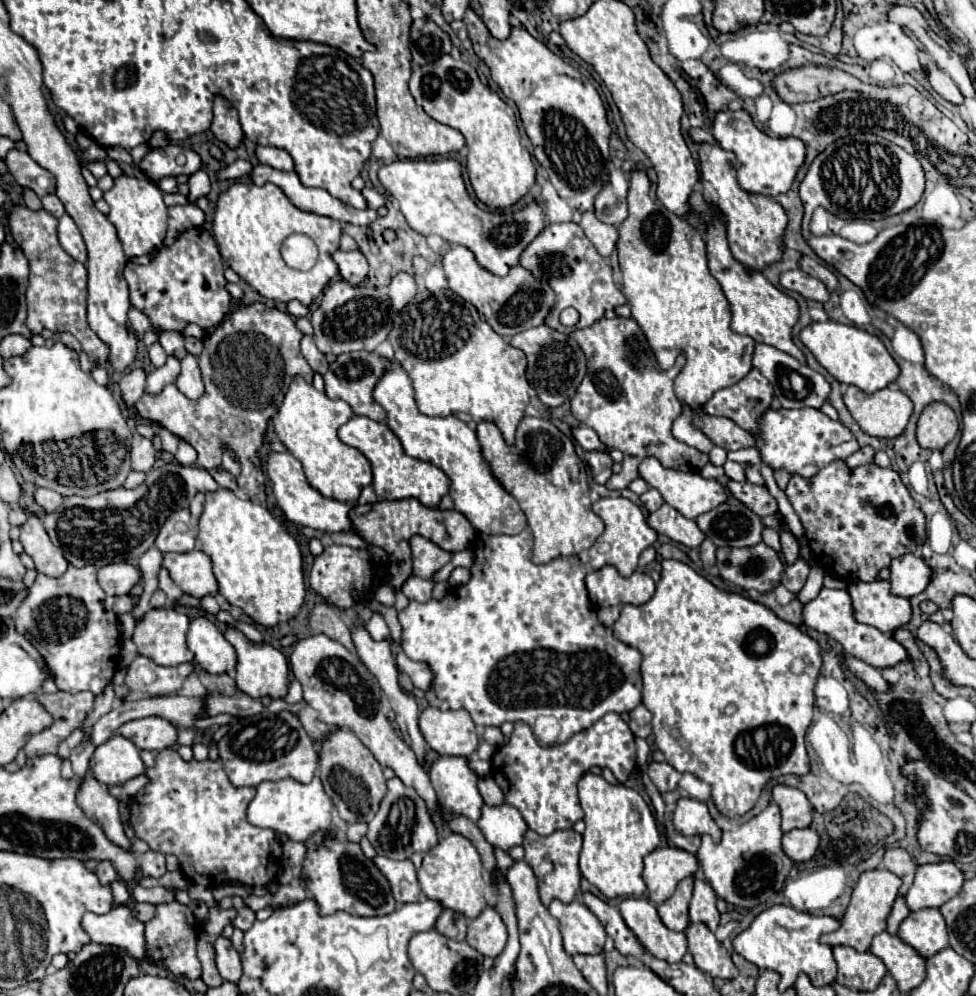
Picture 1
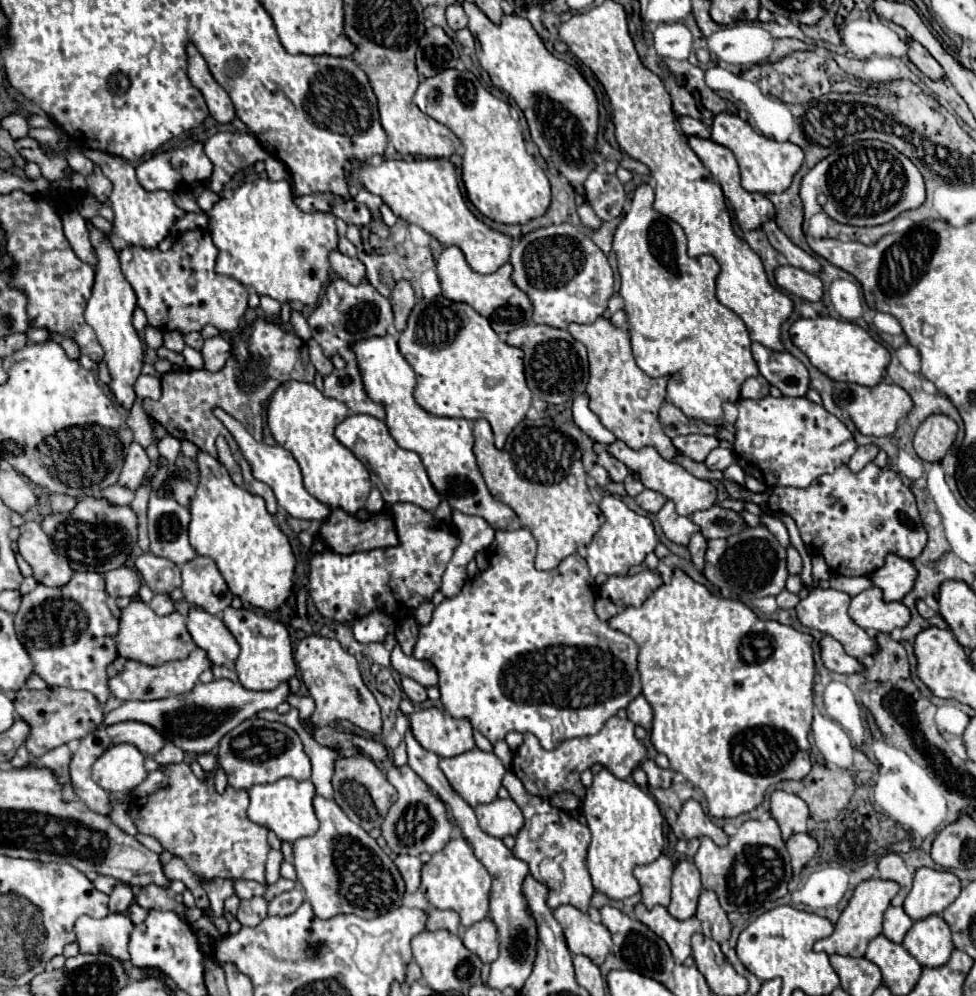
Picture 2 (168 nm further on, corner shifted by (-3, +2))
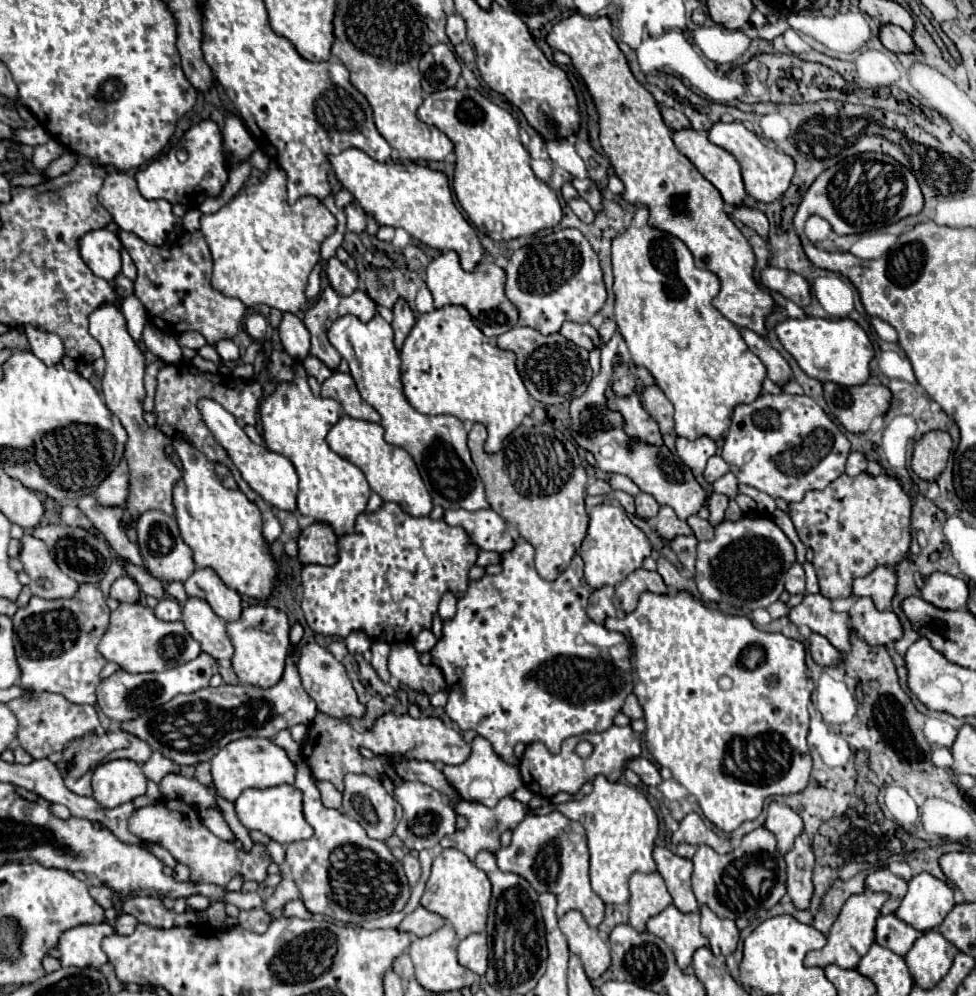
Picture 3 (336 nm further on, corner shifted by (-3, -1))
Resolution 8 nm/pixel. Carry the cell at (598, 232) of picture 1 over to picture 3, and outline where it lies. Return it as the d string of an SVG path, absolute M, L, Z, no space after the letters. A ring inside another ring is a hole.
M573 198L573 200L569 200L569 208L571 208L583 222L587 222L587 224L591 224L591 222L595 220L595 214L593 214L591 206L589 206L583 198Z

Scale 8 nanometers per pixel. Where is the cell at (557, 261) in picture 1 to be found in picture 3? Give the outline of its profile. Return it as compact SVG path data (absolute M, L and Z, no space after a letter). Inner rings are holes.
M577 228L535 236L531 244L521 246L511 254L505 272L505 294L519 310L519 324L535 328L541 334L559 332L563 322L589 322L607 300L599 256Z

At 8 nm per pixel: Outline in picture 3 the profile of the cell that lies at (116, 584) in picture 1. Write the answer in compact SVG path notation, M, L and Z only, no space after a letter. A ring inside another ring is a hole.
M121 576L111 584L111 598L119 602L139 602L141 590L133 578Z

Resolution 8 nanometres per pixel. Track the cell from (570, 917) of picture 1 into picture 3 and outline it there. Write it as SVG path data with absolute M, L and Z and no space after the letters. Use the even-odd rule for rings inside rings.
M571 910L559 918L559 928L567 936L571 954L579 956L583 968L591 980L599 978L611 964L607 942L599 936L597 928L591 928L581 912Z

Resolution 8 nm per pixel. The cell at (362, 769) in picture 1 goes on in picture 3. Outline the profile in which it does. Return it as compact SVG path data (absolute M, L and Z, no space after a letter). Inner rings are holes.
M347 774L343 790L343 812L357 820L369 838L385 840L397 826L397 800L383 784L367 774Z

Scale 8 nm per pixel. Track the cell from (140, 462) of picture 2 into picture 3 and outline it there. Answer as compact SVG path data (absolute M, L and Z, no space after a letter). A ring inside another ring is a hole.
M121 460L119 466L99 484L95 492L97 500L105 506L123 506L129 498L129 466Z

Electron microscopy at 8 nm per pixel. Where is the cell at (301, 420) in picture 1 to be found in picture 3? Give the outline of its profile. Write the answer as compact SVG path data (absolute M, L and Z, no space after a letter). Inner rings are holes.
M297 364L295 380L291 384L279 382L275 392L263 400L259 414L267 448L287 456L299 474L297 510L319 522L331 524L337 536L353 532L355 518L365 510L371 488L365 474L355 464L335 454L325 440L327 432L341 418L341 404L337 400L313 396L307 384L307 374L303 366Z

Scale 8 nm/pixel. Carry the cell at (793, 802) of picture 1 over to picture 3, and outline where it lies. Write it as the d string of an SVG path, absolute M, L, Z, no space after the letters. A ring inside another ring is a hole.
M771 802L767 810L765 828L769 828L777 838L777 848L781 854L787 854L793 848L793 840L803 832L801 816L785 804Z

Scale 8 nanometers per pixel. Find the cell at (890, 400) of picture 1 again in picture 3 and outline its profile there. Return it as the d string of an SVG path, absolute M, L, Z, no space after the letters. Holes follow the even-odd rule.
M825 382L825 400L837 420L855 434L869 430L869 424L877 416L885 416L891 408L891 392L883 384L861 384L861 386L839 386Z

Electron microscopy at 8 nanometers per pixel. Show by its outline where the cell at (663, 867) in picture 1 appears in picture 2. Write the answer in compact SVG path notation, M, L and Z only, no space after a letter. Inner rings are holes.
M661 855L657 861L641 865L633 871L635 879L641 885L641 903L647 909L653 909L655 905L669 905L671 899L671 875L673 875L675 859Z

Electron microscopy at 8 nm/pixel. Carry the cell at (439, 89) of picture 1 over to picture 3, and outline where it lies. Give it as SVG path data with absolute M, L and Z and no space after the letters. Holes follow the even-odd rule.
M447 88L447 90L437 90L437 92L427 94L423 104L417 108L417 116L425 124L437 126L455 144L457 162L455 162L453 190L455 190L459 204L467 212L469 222L477 230L485 232L493 240L511 240L511 238L529 236L543 228L553 228L559 224L561 206L559 206L557 194L551 190L549 184L539 180L535 172L531 170L529 166L531 156L519 140L519 126L505 108L489 102L475 88L465 88L465 90Z

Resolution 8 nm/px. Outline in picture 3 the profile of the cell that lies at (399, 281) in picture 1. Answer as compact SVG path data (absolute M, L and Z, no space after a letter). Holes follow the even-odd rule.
M399 298L393 306L393 322L391 322L393 332L395 332L395 348L397 350L401 350L403 340L411 332L413 324L415 324L415 312L409 308L409 304L403 298Z

